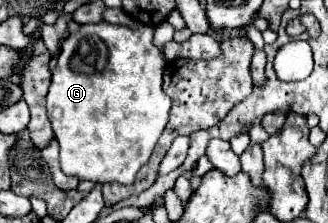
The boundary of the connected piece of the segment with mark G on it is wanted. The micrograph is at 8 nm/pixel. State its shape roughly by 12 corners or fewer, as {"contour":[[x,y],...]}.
{"contour":[[82,25],[48,117],[68,177],[132,185],[172,107],[154,29]]}

